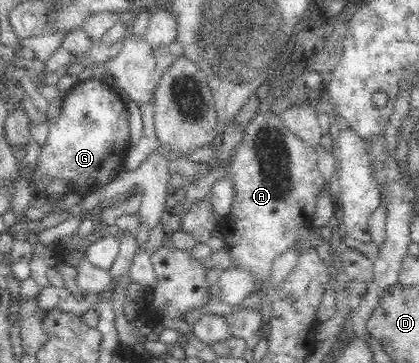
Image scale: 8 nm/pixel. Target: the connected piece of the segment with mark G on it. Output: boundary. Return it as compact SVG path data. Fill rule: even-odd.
M102 79L80 81L64 97L56 121L47 124L47 139L41 145L35 167L28 170L35 198L50 199L47 187L56 180L66 184L79 199L88 194L78 193L104 188L123 171L121 165L130 137L126 98Z

